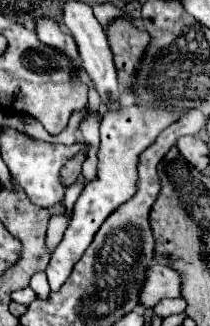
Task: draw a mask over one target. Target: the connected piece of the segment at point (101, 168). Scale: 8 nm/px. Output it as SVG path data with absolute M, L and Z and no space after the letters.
M131 105L131 107L121 107L115 111L107 111L103 121L101 121L101 145L97 151L99 165L97 165L97 179L91 181L81 197L75 203L73 217L69 227L63 233L61 243L55 247L53 257L47 265L47 279L51 285L51 291L59 291L59 287L69 279L75 263L81 259L83 251L89 247L93 241L93 235L97 229L103 225L103 221L123 203L127 203L135 191L137 191L137 161L141 151L145 151L157 137L159 131L163 131L167 125L171 125L177 119L175 113L163 111L163 109L153 109L153 107L143 107L143 105Z

